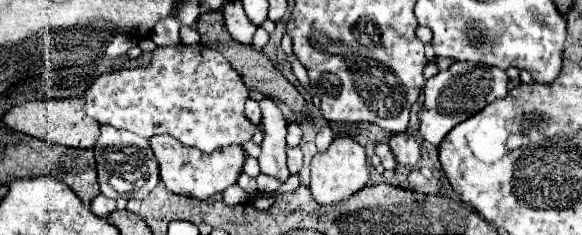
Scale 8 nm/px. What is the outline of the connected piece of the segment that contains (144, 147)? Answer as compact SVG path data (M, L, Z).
M101 126L101 136L93 148L97 162L97 176L101 194L113 200L143 200L159 182L159 168L153 152L149 150L149 142L133 132L117 130L113 126Z

